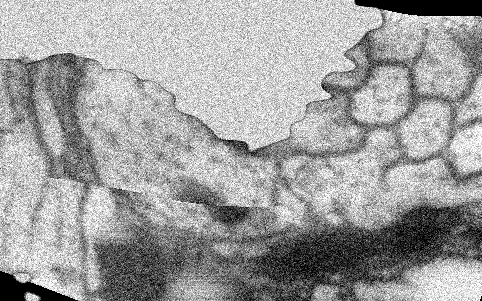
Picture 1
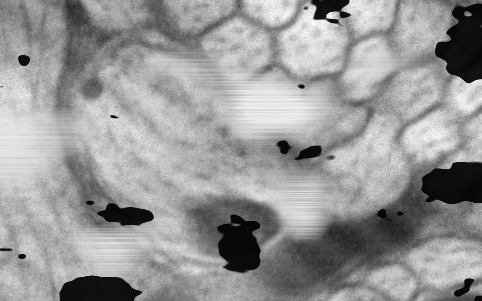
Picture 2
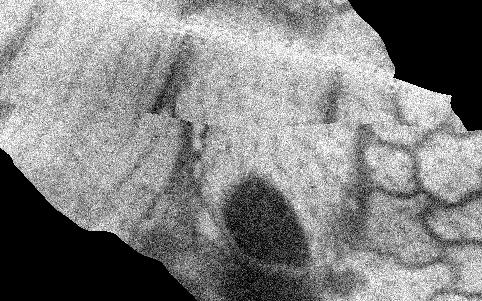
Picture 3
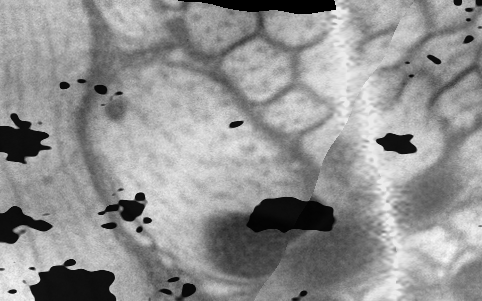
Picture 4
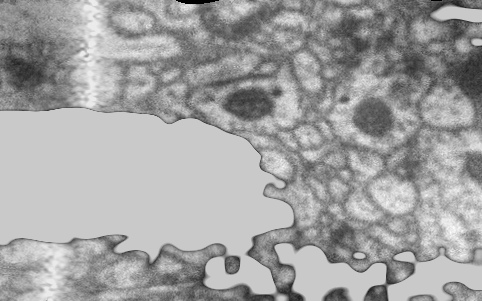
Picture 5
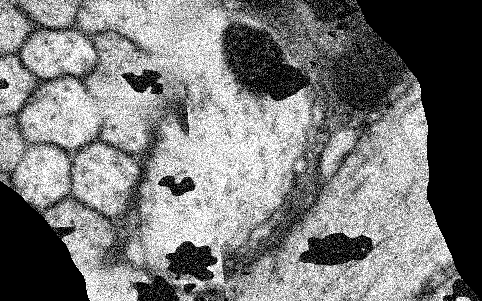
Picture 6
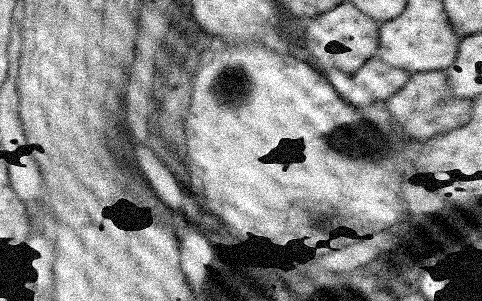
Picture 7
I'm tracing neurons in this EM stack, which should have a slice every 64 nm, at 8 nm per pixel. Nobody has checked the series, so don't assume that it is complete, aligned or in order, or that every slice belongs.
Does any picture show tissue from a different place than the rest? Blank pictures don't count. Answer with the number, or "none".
5

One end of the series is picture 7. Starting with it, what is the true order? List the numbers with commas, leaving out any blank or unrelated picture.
7, 1, 6, 2, 4, 3

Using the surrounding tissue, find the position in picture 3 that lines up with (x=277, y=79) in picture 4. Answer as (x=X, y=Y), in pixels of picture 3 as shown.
(x=406, y=135)

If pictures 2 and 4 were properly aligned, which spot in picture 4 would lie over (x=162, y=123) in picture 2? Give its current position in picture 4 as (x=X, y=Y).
(x=186, y=143)

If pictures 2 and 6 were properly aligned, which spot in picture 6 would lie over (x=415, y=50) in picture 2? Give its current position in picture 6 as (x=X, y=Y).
(x=23, y=22)

